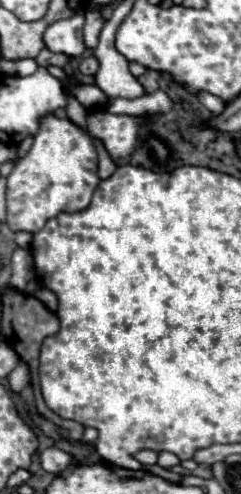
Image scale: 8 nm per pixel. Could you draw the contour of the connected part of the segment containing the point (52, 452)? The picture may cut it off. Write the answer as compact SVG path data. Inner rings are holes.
M50 447L40 453L40 465L48 473L60 473L68 467L68 463L70 463L70 455L56 447Z

